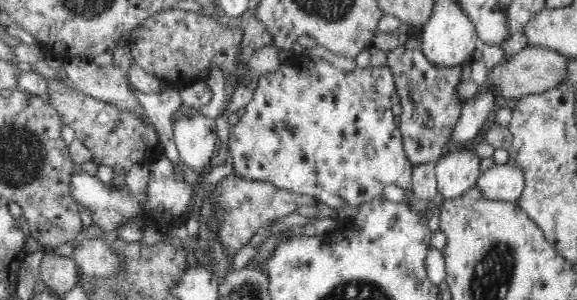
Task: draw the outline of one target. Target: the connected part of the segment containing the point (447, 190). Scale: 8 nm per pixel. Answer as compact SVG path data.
M470 146L445 151L435 162L438 193L442 194L444 200L459 197L477 184L480 161Z

